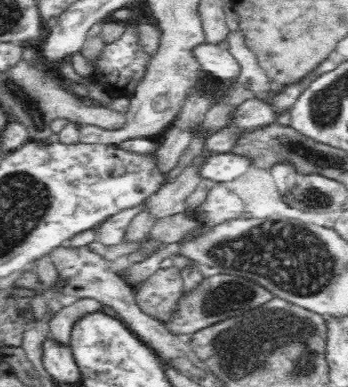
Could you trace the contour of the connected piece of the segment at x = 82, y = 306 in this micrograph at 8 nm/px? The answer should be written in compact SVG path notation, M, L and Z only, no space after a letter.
M79 299L73 305L63 307L48 319L50 329L48 339L61 347L70 347L71 331L75 327L75 323L81 317L85 317L85 314L97 312L101 307L103 305L91 299Z

